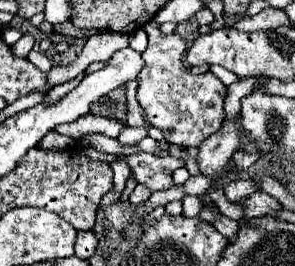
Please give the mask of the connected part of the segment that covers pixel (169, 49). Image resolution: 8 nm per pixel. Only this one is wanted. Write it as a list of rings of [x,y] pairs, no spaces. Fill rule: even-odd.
[[[152,20],[144,26],[148,34],[148,48],[142,52],[144,68],[138,74],[138,102],[144,110],[144,120],[160,128],[168,144],[182,148],[198,148],[210,134],[220,130],[224,122],[226,86],[212,74],[192,74],[184,64],[186,40],[178,34],[162,34]]]

